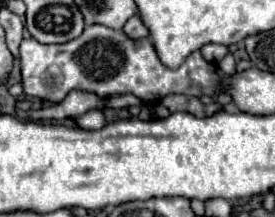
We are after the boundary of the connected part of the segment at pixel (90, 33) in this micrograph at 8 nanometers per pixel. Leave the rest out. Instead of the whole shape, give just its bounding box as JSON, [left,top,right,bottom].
[20,25,220,103]

